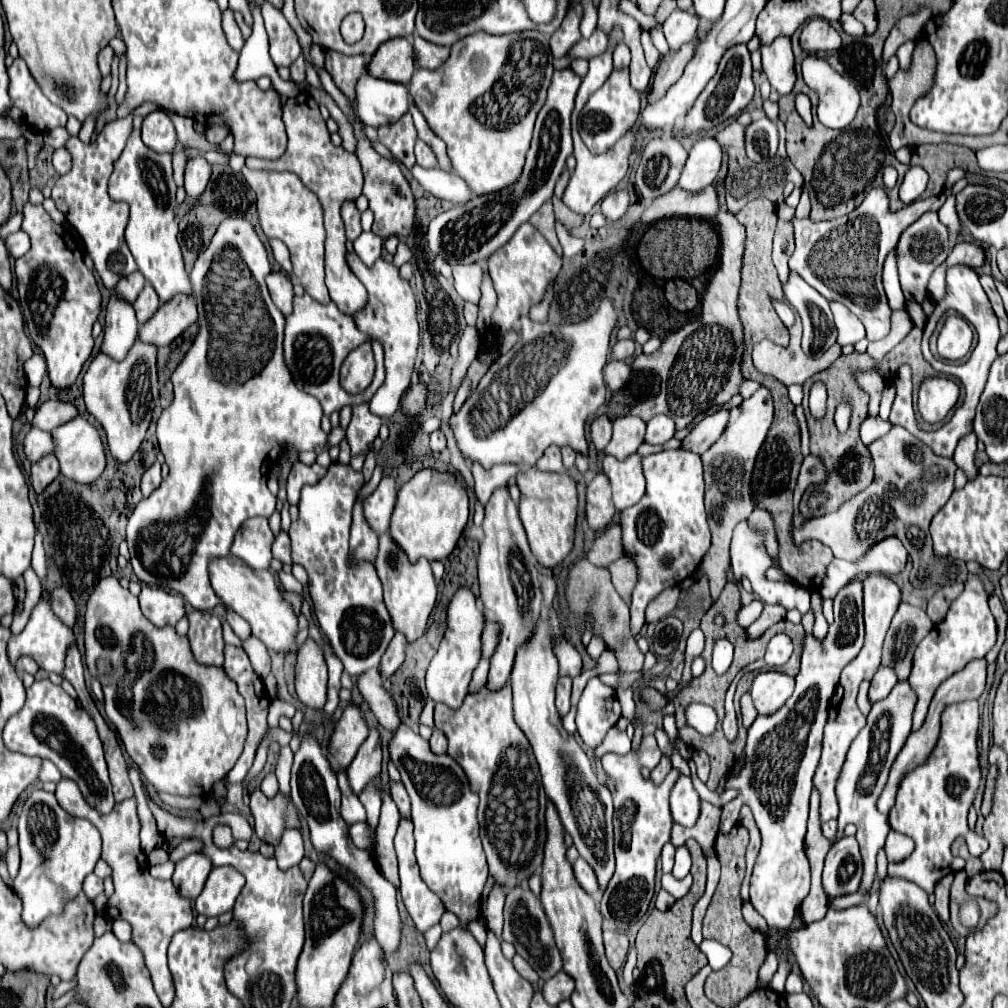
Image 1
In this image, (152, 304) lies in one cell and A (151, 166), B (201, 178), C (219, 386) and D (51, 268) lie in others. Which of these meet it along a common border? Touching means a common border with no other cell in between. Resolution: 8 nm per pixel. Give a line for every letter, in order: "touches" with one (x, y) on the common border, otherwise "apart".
A: touches (154, 289)
B: apart
C: apart
D: apart

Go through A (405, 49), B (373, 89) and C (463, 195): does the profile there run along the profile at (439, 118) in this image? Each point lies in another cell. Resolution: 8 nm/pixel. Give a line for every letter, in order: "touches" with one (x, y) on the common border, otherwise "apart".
A: touches (411, 77)
B: touches (408, 93)
C: touches (464, 181)

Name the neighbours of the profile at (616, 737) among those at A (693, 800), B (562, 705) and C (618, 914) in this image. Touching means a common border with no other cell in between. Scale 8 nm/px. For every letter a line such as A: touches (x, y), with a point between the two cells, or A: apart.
A: apart
B: apart
C: touches (616, 753)

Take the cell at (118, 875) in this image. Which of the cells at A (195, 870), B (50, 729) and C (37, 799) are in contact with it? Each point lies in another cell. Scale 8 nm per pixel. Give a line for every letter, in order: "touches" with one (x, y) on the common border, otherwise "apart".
A: touches (179, 891)
B: touches (86, 800)
C: touches (81, 818)

